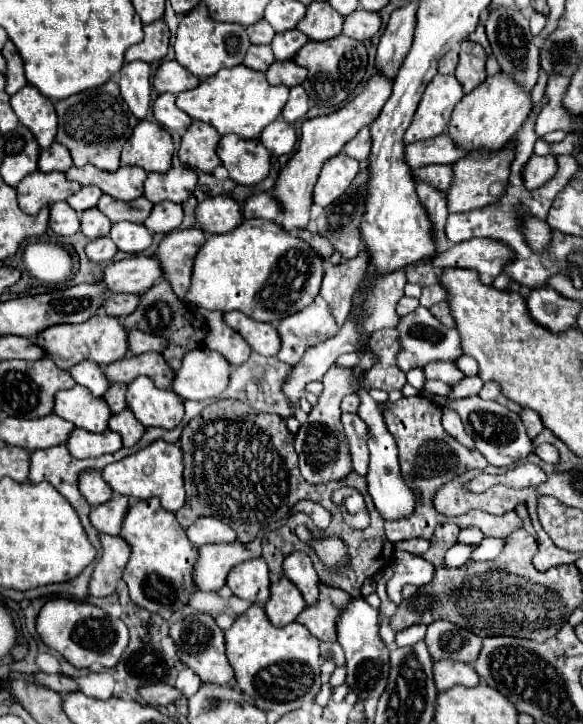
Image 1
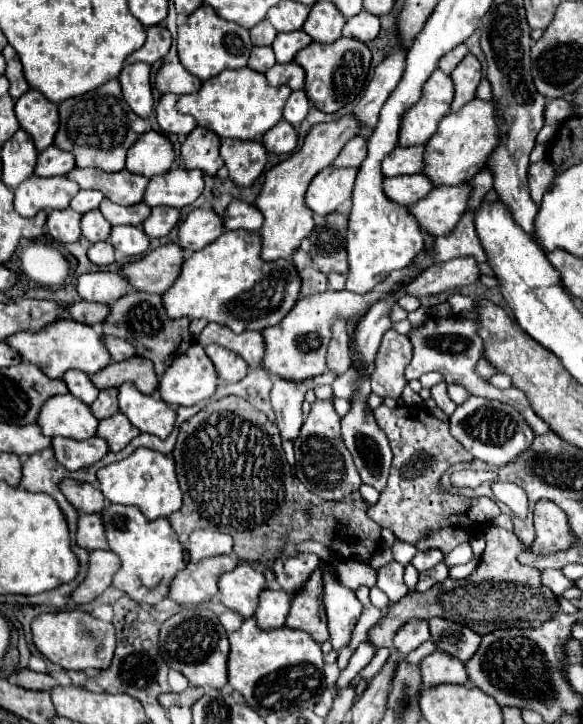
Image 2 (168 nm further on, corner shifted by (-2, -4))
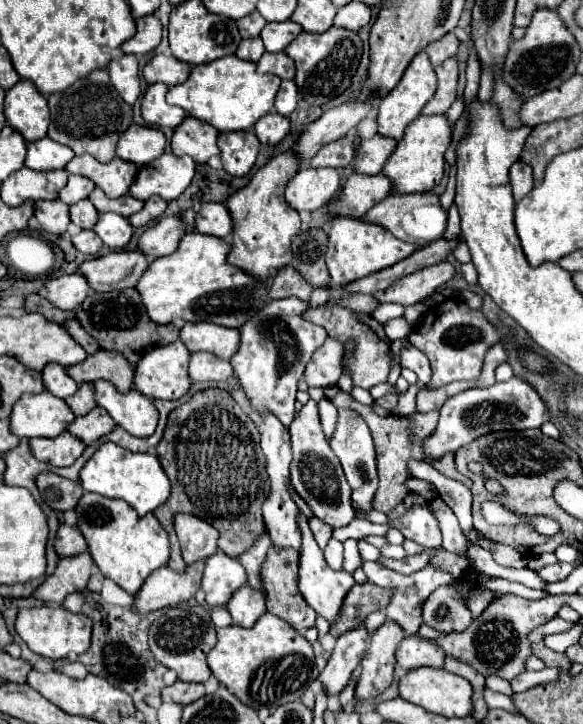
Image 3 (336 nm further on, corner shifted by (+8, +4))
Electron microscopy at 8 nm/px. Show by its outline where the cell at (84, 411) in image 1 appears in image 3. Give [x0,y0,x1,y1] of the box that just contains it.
[10,391,74,437]

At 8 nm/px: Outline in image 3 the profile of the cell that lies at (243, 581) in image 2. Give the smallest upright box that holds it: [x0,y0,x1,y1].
[202,551,246,605]

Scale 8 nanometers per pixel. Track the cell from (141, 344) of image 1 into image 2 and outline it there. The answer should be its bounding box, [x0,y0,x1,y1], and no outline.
[104,337,136,361]

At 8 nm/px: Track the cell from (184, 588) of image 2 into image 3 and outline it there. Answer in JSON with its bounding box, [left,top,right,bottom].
[132,561,204,615]

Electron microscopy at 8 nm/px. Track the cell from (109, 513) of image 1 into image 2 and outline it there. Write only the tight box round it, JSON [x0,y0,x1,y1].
[76,513,108,551]

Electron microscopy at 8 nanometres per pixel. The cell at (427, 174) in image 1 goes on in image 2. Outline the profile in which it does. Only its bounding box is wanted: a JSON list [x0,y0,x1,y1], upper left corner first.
[384,173,434,205]

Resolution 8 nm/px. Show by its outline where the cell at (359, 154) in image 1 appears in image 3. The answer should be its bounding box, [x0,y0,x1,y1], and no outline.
[310,137,354,169]

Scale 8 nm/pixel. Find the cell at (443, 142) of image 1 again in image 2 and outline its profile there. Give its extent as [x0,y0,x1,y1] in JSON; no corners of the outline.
[382,145,426,177]

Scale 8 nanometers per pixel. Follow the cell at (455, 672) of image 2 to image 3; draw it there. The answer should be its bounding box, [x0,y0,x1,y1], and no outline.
[396,635,444,669]

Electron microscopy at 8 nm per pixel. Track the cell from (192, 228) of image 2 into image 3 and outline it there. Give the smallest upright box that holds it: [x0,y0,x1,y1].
[138,217,184,259]

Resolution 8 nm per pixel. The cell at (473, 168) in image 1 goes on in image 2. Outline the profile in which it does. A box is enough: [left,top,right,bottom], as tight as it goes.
[410,183,474,237]

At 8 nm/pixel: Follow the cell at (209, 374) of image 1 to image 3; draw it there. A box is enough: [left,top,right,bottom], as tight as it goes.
[132,341,190,399]

